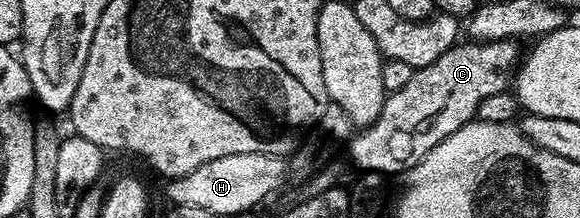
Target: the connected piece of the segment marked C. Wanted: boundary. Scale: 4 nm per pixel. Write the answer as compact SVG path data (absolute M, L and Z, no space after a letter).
M467 40L467 43L465 42L451 46L449 52L437 56L433 64L425 64L416 68L413 77L409 79L409 84L397 88L397 92L384 97L381 116L377 116L372 126L362 127L349 142L351 162L356 166L356 171L390 176L390 174L399 173L402 175L412 170L430 150L437 148L441 140L453 136L457 128L461 128L478 115L479 105L481 100L485 100L485 96L494 96L496 92L506 90L512 85L513 75L521 61L521 50L519 54L518 48L515 47L518 45L514 41Z

